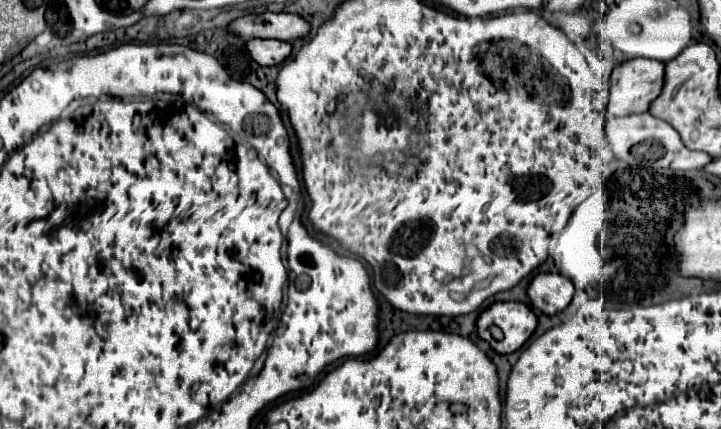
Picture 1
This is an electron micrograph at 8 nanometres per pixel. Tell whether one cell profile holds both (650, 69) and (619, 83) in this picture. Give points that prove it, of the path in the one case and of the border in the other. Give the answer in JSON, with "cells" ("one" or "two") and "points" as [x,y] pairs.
{"cells":"one","points":[[639,79]]}

